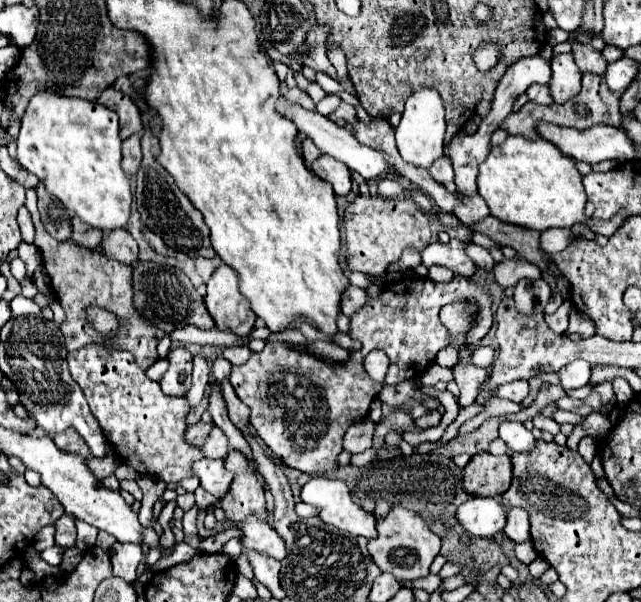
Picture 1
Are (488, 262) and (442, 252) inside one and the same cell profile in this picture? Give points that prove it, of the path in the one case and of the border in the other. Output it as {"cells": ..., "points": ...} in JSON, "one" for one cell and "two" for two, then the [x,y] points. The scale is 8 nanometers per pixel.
{"cells":"two","points":[[467,242],[467,254],[472,258],[472,261],[476,263],[477,268],[479,268],[480,270],[480,273]]}

